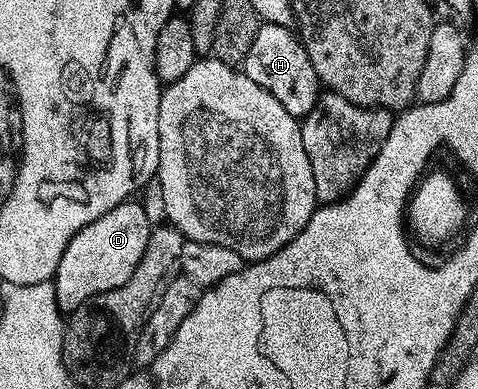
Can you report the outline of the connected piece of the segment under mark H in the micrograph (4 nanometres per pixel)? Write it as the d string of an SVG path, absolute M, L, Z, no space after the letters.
M262 23L255 35L255 43L251 43L251 51L247 51L245 56L243 71L259 83L259 87L275 95L292 117L304 119L311 107L315 107L319 96L317 72L301 44L300 36L290 26Z

